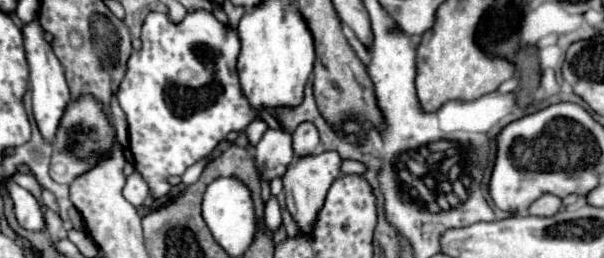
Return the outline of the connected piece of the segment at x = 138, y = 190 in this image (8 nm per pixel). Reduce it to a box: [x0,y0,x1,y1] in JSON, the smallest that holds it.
[123,171,149,207]

